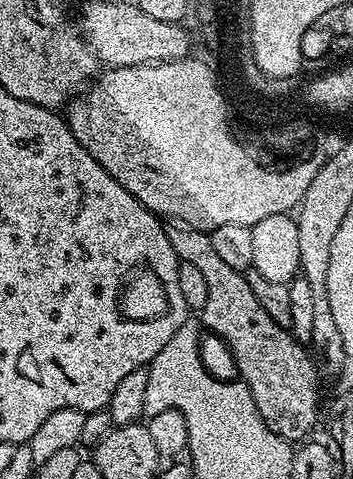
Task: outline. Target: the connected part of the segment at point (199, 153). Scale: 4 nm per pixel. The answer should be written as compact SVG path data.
M186 57L169 62L131 65L130 67L109 67L102 70L84 90L74 94L67 104L67 112L69 111L67 122L71 133L75 133L75 141L79 141L79 145L83 145L83 149L87 149L87 153L91 153L91 157L95 157L95 161L99 161L99 165L103 165L103 169L107 169L107 173L111 173L111 177L115 177L115 181L119 181L119 185L123 185L123 189L131 193L131 197L138 199L154 215L164 217L169 221L189 223L201 231L210 232L219 225L254 227L259 221L263 221L263 217L275 217L275 213L292 212L300 204L315 177L311 165L299 165L297 171L289 171L289 175L269 175L269 171L261 171L261 167L249 163L249 158L241 155L237 147L233 147L232 132L225 135L225 127L230 124L228 121L230 108L225 105L225 95L221 92L220 85L217 84L216 73L203 60L193 58Z

